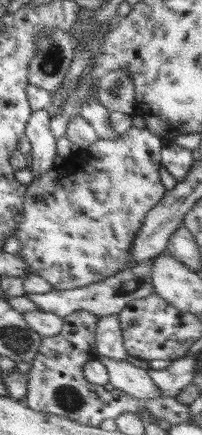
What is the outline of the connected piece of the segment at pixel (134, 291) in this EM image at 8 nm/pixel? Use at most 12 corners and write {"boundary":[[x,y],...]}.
{"boundary":[[151,261],[71,291],[25,295],[37,309],[119,315],[155,293]]}

